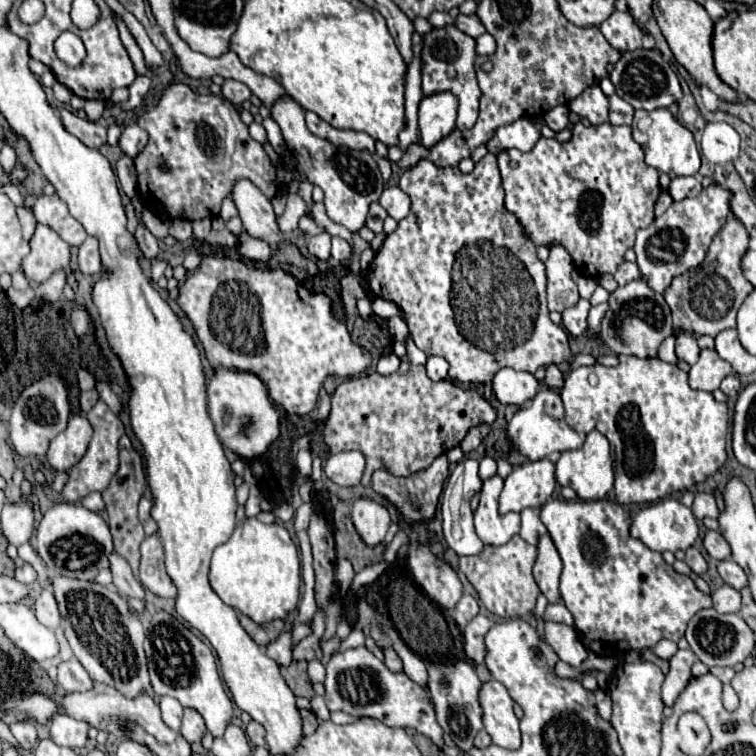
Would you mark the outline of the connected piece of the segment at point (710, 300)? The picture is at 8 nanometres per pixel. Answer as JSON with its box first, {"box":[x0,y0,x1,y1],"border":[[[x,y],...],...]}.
{"box":[665,215,753,335],"border":[[[729,215],[721,227],[721,231],[713,237],[709,251],[705,255],[705,263],[701,267],[689,271],[689,275],[677,275],[665,291],[665,301],[671,307],[673,327],[681,327],[685,331],[695,331],[697,335],[717,335],[723,329],[735,327],[735,315],[741,307],[743,299],[753,291],[753,285],[741,273],[741,259],[747,251],[749,233],[743,223]]]}

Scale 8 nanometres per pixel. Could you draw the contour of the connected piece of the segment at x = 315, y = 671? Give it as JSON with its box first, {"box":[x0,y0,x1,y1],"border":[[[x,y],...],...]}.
{"box":[307,661,325,683],"border":[[[311,661],[309,663],[309,669],[307,669],[307,673],[309,673],[309,677],[311,677],[311,681],[313,683],[317,683],[317,681],[323,681],[325,679],[325,665],[321,663],[321,661]]]}

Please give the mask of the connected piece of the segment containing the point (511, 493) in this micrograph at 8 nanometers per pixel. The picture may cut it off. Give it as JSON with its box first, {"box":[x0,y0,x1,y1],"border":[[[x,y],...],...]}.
{"box":[499,459,555,515],"border":[[[549,459],[529,461],[511,471],[499,497],[501,515],[523,511],[525,507],[541,507],[555,489],[555,465]]]}

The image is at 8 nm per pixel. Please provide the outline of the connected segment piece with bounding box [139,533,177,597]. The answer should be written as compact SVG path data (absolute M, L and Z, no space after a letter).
M151 535L141 545L141 565L139 565L141 583L159 597L175 597L177 587L169 579L163 565L163 547L159 535Z

